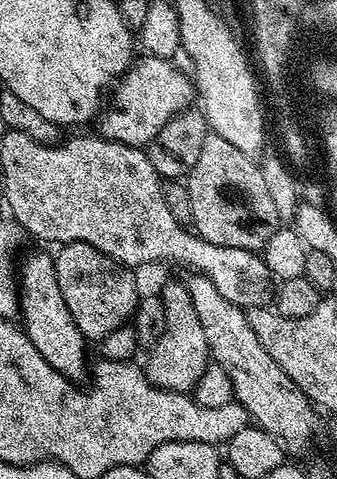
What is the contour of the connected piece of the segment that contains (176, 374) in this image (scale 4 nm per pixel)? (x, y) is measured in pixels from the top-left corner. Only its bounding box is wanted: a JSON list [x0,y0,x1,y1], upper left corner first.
[143,281,211,394]

